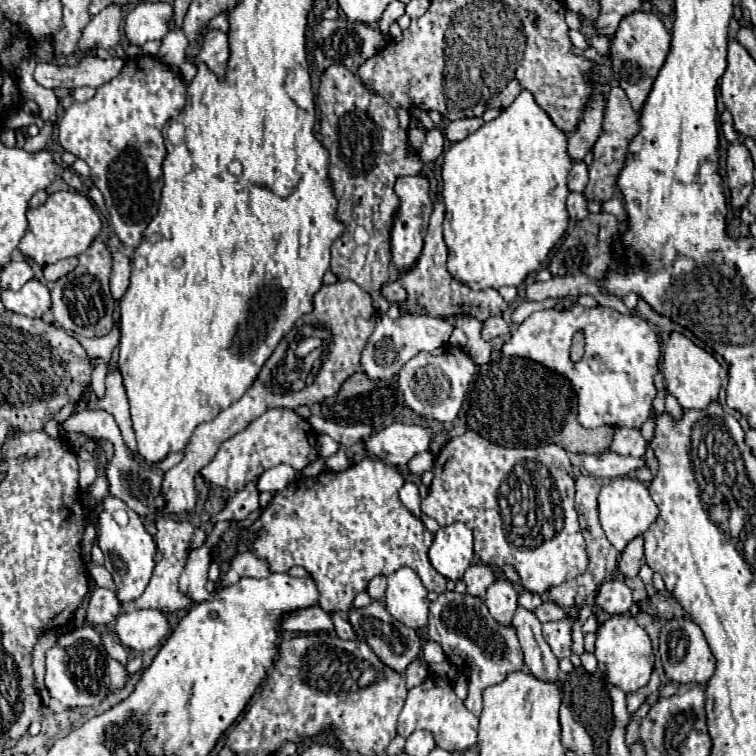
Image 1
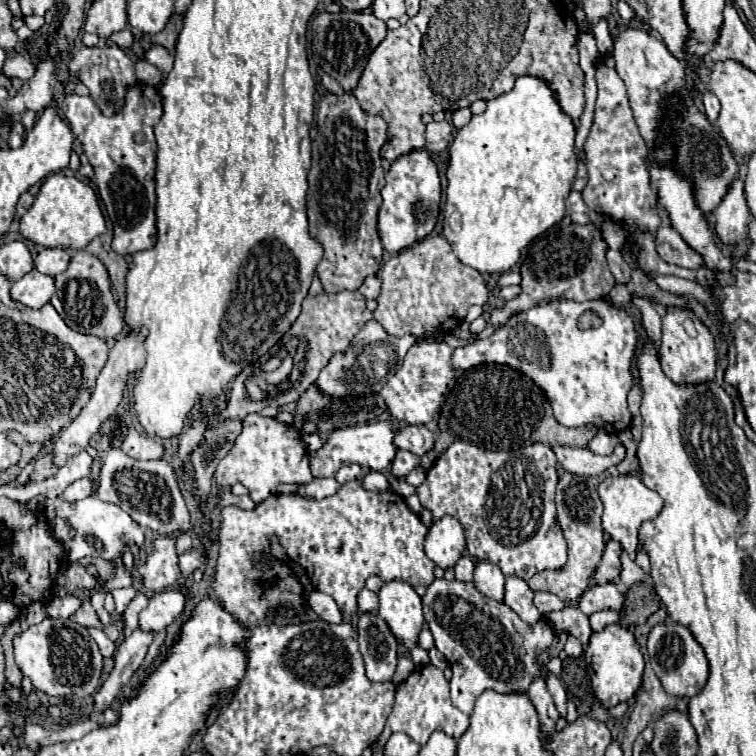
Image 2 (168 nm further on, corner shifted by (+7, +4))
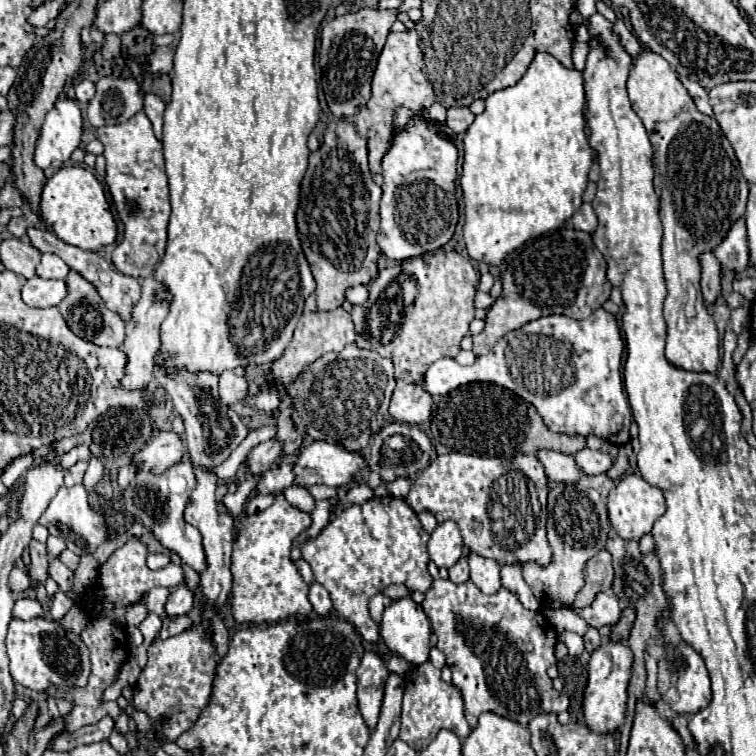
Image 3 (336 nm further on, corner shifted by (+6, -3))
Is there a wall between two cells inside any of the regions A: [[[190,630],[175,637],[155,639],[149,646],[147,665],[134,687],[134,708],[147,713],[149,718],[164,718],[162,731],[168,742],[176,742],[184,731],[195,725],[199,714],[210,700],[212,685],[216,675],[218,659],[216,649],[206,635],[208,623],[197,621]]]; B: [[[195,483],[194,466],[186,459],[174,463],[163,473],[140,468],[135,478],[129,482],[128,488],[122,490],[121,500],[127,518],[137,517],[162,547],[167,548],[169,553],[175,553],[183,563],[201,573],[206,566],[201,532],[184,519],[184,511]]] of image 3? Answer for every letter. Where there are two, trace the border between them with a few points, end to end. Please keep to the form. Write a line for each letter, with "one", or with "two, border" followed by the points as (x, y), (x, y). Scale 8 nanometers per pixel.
A: one
B: one

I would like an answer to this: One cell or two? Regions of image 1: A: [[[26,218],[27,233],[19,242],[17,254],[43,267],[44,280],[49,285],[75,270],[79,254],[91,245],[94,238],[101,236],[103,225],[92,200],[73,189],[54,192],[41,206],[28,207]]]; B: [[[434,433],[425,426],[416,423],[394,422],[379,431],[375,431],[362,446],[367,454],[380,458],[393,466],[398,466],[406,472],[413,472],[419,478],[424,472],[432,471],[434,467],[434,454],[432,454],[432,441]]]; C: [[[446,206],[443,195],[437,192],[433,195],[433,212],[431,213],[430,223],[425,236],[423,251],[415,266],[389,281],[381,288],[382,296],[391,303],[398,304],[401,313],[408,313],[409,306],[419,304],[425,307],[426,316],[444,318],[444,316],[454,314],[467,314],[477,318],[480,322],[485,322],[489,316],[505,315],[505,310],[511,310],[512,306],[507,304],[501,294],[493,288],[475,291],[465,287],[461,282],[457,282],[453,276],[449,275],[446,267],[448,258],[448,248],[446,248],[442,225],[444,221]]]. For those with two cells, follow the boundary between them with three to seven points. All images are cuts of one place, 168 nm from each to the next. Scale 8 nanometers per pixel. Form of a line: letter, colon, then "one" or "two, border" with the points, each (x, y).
A: two, border (77, 257), (64, 257), (43, 267)
B: two, border (431, 452), (421, 451), (417, 453), (407, 463), (406, 470)
C: two, border (397, 277), (408, 293), (407, 299), (398, 304)

